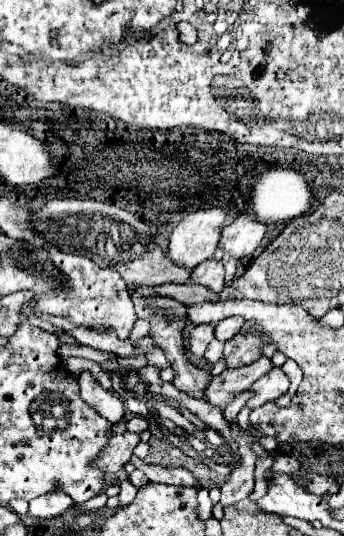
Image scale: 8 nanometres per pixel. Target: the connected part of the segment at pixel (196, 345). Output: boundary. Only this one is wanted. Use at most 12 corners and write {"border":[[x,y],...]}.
{"border":[[214,325],[194,327],[188,353],[200,359],[212,339]]}

